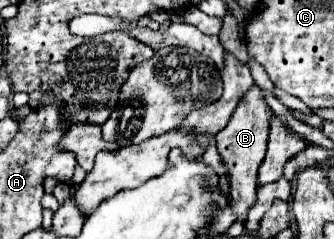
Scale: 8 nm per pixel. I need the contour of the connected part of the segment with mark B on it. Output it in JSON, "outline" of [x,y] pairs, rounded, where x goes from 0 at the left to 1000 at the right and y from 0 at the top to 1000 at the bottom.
{"outline":[[[754,356],[725,423],[713,431],[689,515],[647,565],[647,607],[659,649],[689,699],[689,874],[713,916],[737,916],[743,883],[766,858],[766,791],[772,791],[772,699],[796,649],[796,582],[802,582],[802,481],[814,481],[808,439],[796,431],[784,372]]]}

